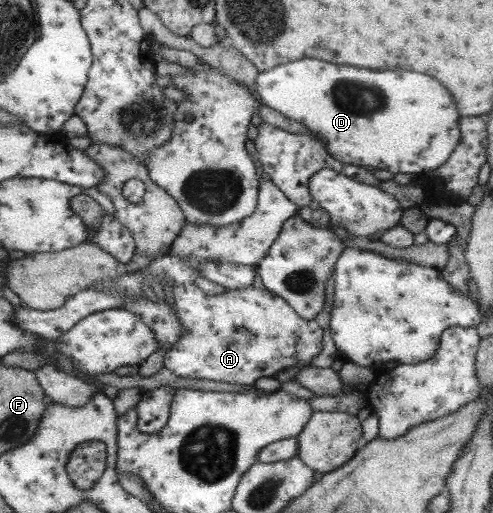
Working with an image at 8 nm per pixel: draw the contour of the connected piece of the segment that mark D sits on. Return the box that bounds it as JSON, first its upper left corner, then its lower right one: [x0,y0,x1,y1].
[255,59,461,175]

